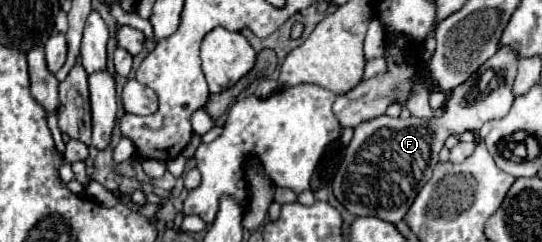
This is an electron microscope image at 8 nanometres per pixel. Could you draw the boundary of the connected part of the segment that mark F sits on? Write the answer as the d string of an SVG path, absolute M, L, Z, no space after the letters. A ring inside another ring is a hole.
M501 47L501 51L497 51L489 61L485 61L479 71L475 71L471 75L471 79L467 79L465 83L461 83L459 87L455 87L449 93L449 99L443 107L441 115L435 115L431 119L417 119L417 117L409 117L409 119L393 119L387 115L369 119L361 125L355 127L355 135L345 151L345 159L339 165L335 177L333 177L333 195L337 197L337 201L351 213L351 215L373 215L379 217L387 223L399 223L407 209L411 207L413 199L417 197L419 189L431 179L431 173L439 161L439 151L445 145L445 139L455 135L459 137L465 131L473 131L477 133L479 127L491 119L501 119L503 115L507 115L507 111L511 109L515 97L511 93L513 87L513 79L517 73L517 55L511 47Z

